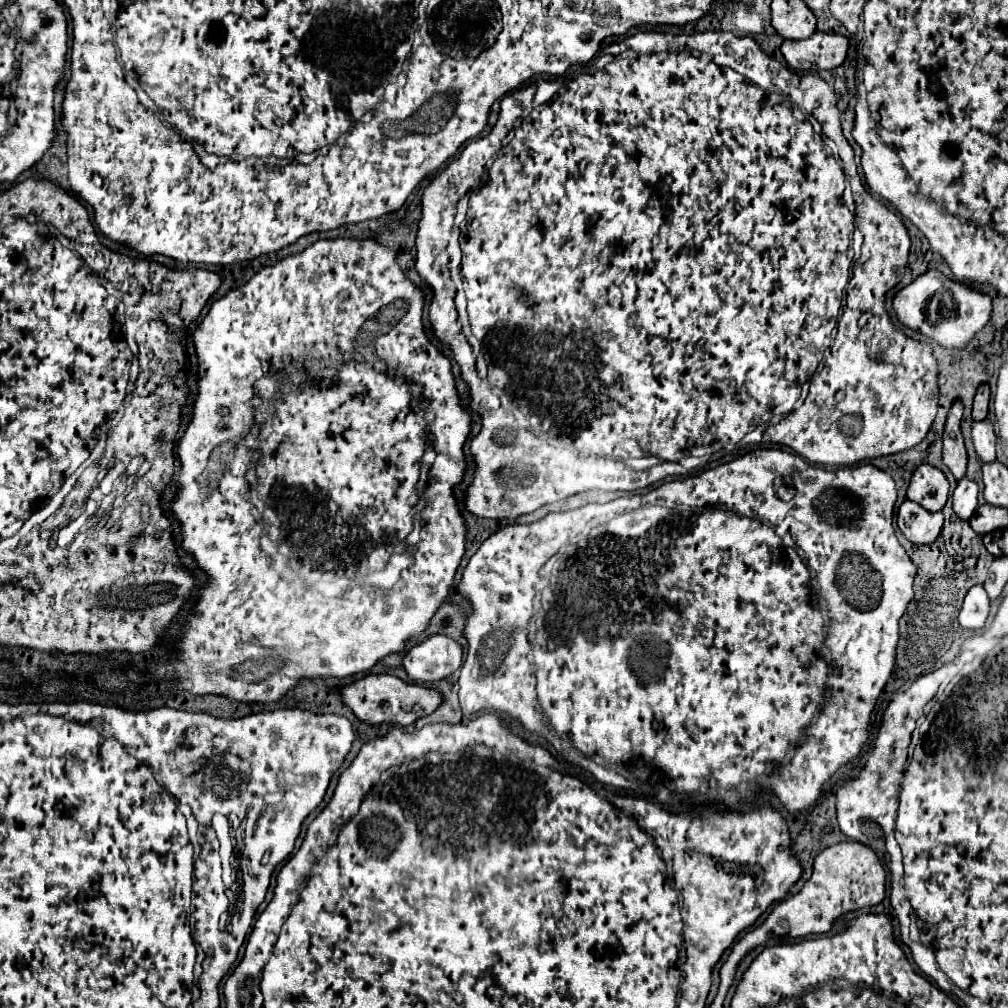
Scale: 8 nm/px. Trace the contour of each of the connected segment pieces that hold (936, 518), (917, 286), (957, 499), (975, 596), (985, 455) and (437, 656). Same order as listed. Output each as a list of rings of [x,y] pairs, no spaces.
[[[904,500],[898,508],[896,522],[912,544],[932,544],[942,530],[944,516],[942,512],[928,512],[920,504]]]
[[[930,270],[918,276],[910,286],[902,288],[892,302],[892,308],[896,310],[900,324],[928,338],[936,338],[936,342],[952,350],[962,350],[976,336],[976,332],[988,324],[992,312],[988,294],[982,294],[958,280],[950,280],[938,270]]]
[[[960,478],[958,486],[952,492],[952,508],[962,518],[968,520],[978,508],[978,484],[970,478]]]
[[[972,586],[964,598],[964,604],[962,604],[962,610],[958,614],[958,620],[960,620],[960,626],[962,628],[984,628],[984,622],[988,618],[988,612],[990,612],[990,598],[984,590],[984,586]]]
[[[980,420],[972,424],[972,440],[976,454],[982,462],[994,462],[996,460],[996,434],[994,426],[988,420]]]
[[[434,634],[422,644],[410,648],[404,656],[404,668],[408,676],[424,684],[450,676],[460,668],[460,664],[462,646],[456,640],[444,638],[440,634]]]

